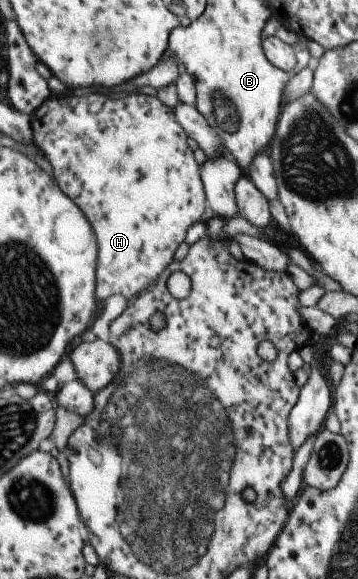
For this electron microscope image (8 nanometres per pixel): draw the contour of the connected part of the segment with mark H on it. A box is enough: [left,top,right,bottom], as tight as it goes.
[28,93,208,301]

